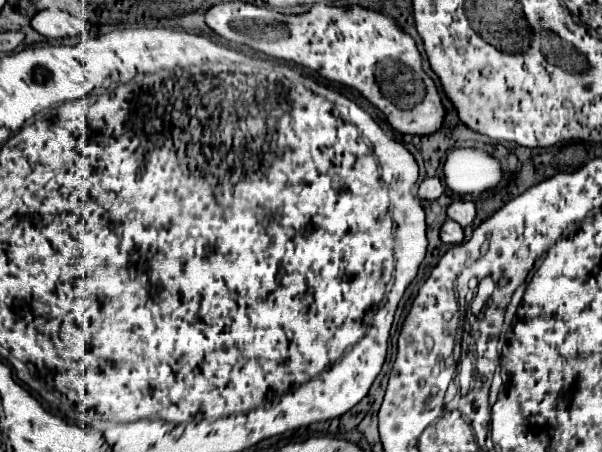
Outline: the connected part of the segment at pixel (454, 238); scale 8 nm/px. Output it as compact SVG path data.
M446 220L442 230L440 230L440 238L444 244L460 244L464 240L464 232L462 232L462 226L452 222L452 220Z

